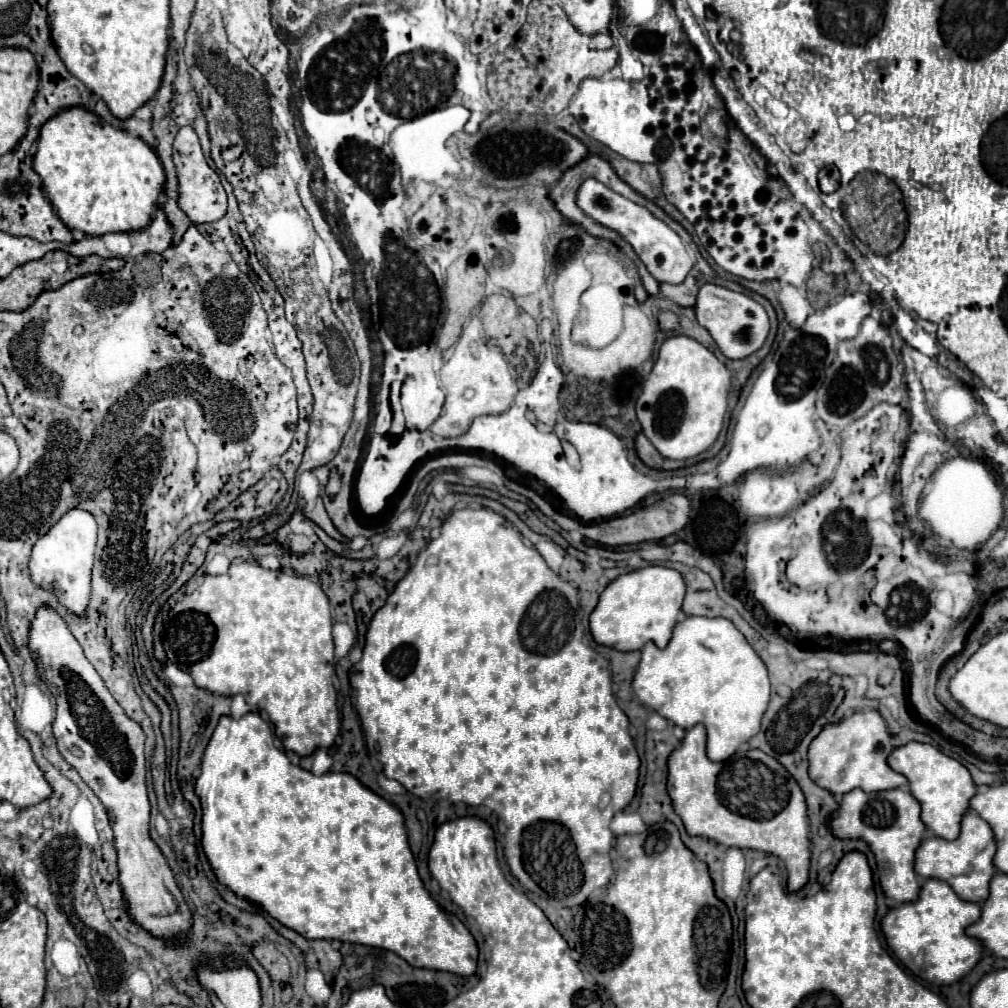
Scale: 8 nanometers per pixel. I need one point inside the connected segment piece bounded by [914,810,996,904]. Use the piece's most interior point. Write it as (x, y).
(966, 864)

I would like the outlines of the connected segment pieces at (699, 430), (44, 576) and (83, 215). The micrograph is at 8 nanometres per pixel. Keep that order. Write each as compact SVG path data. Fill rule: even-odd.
M672 336L664 340L658 352L658 360L654 362L652 372L636 402L636 414L642 432L666 458L686 460L698 456L700 452L708 450L714 444L714 440L722 430L724 414L728 408L728 400L726 400L728 388L730 388L730 370L706 346L702 346L700 342L688 336Z
M72 508L68 510L32 548L30 556L30 578L46 588L52 590L60 604L66 606L74 614L84 614L88 594L90 594L90 570L96 546L96 522L94 516L86 510Z
M66 108L52 116L38 136L38 150L34 154L34 172L42 178L42 188L54 206L58 218L68 226L88 236L102 236L108 232L130 232L144 228L154 210L164 186L164 170L156 152L138 136L130 136L106 124L100 116L84 108Z

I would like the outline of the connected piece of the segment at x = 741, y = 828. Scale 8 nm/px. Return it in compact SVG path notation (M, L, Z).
M696 724L686 730L686 736L668 758L666 790L688 836L702 836L724 846L760 850L782 858L788 870L788 890L792 892L808 882L810 840L804 794L772 756L762 750L744 750L744 758L712 762L706 756L706 730Z

